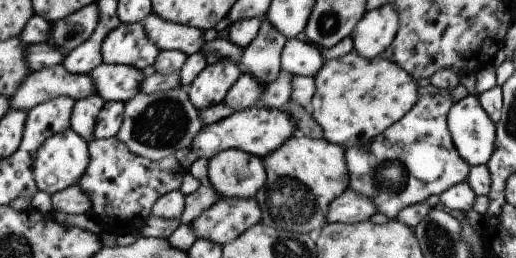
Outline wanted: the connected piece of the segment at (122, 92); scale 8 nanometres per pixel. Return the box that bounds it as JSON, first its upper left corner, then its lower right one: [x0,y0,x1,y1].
[87,62,145,103]

